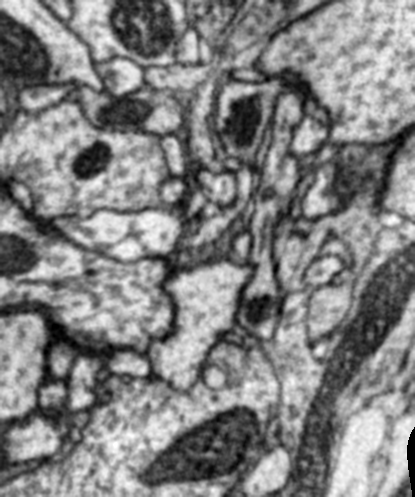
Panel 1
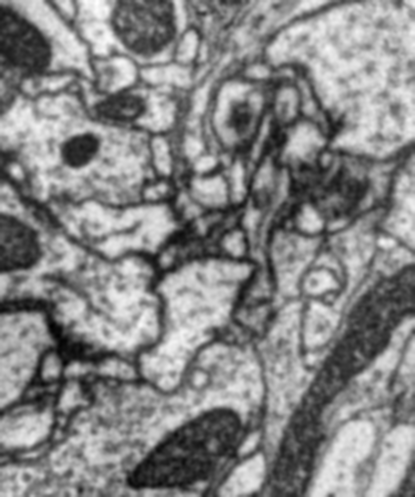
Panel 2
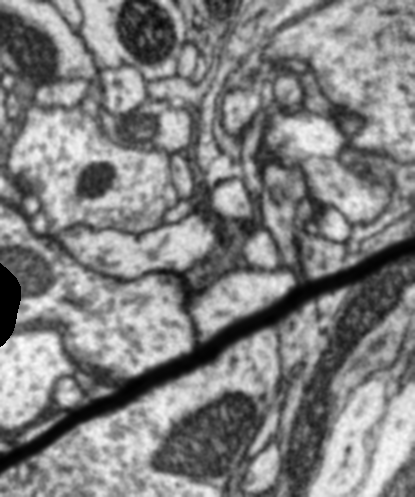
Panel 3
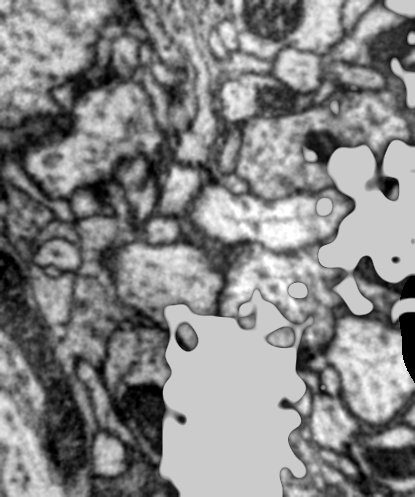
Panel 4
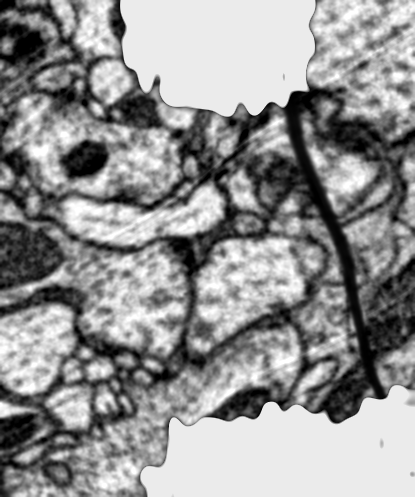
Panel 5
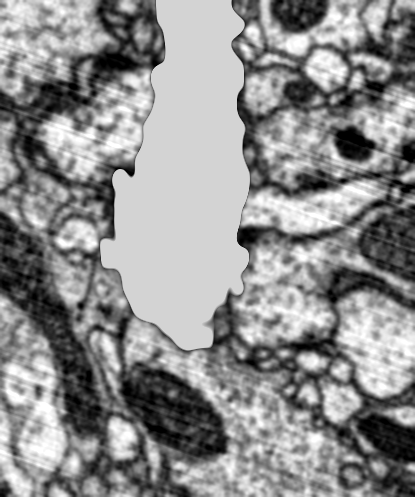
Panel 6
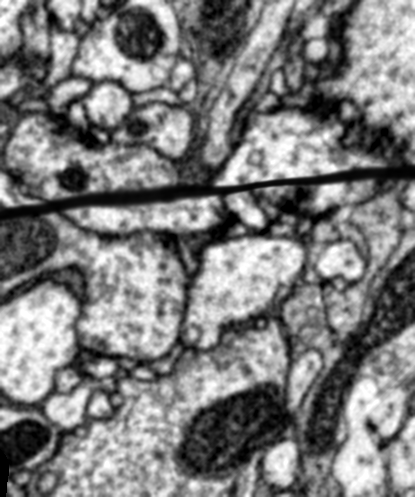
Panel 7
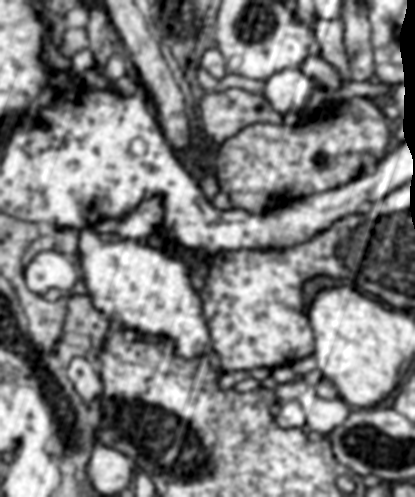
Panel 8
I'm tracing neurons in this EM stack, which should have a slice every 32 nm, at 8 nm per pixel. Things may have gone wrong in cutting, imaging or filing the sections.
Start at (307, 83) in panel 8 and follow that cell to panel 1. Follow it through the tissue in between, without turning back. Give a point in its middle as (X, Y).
(121, 77)

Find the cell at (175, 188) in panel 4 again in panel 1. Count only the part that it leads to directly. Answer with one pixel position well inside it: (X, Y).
(222, 188)

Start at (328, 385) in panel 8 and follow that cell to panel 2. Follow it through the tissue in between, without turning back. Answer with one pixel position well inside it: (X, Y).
(51, 366)

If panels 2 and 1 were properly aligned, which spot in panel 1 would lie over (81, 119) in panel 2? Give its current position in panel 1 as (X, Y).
(89, 129)

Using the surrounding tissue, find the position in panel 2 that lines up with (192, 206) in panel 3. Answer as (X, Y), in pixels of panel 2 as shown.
(172, 192)

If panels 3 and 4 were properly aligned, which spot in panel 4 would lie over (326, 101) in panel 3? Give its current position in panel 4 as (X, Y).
(89, 75)

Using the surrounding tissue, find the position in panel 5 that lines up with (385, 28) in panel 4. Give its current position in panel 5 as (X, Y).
(34, 27)

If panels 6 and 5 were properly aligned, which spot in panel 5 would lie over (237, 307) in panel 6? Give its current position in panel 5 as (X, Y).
(180, 312)

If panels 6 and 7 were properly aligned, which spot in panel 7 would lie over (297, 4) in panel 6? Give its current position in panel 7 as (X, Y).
(142, 33)

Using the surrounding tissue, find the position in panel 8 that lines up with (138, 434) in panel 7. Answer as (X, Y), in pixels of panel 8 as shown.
(253, 443)

